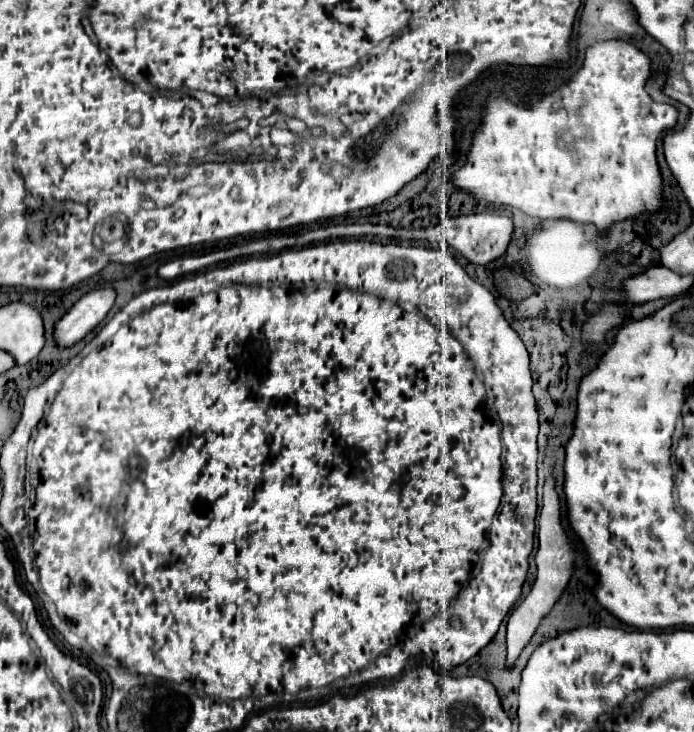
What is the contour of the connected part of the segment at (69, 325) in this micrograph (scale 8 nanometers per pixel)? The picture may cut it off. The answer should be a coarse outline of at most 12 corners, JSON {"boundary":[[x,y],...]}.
{"boundary":[[113,288],[83,294],[57,322],[57,348],[81,342],[115,302]]}

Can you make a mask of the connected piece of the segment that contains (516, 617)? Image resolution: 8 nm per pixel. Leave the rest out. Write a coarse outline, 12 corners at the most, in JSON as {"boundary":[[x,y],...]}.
{"boundary":[[551,478],[539,516],[537,578],[507,622],[513,666],[573,572]]}

